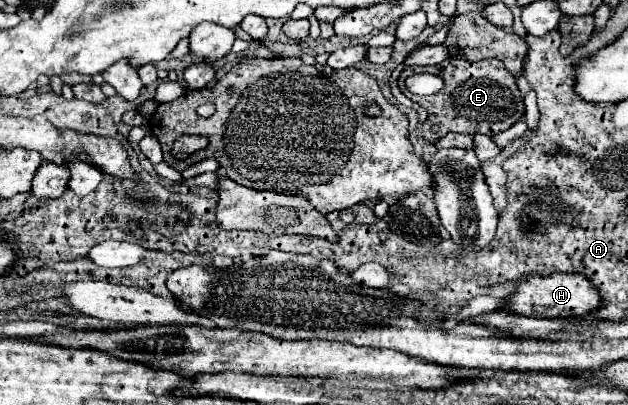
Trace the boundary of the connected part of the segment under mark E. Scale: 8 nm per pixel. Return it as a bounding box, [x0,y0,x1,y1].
[398,59,524,143]

